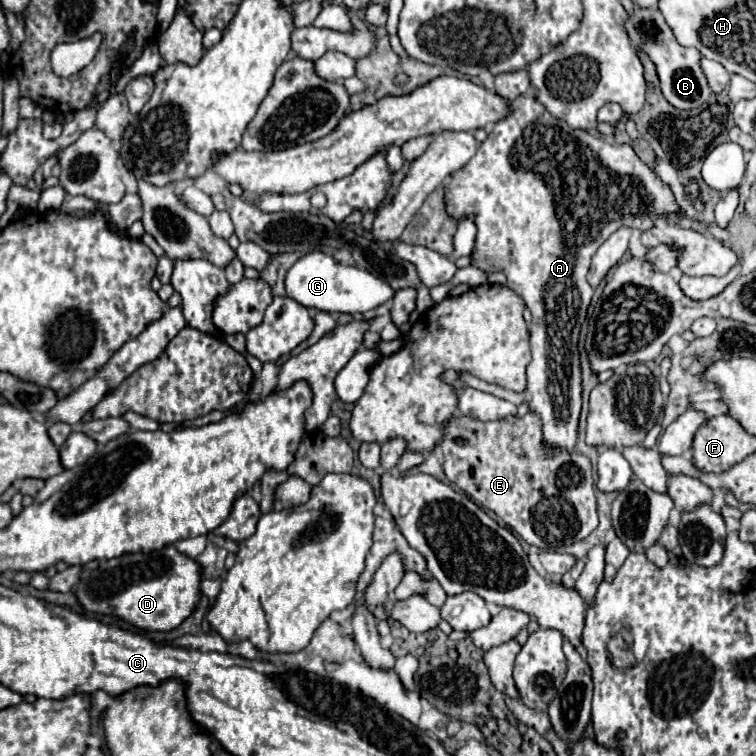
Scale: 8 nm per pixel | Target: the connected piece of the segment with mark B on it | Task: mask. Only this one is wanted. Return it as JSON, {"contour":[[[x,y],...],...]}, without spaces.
{"contour":[[[634,7],[634,11],[628,13],[628,19],[624,21],[624,29],[630,37],[630,43],[634,47],[642,49],[650,57],[650,61],[656,65],[660,89],[670,105],[674,105],[678,109],[694,109],[708,101],[710,87],[708,87],[706,75],[702,73],[702,67],[700,67],[700,57],[702,57],[700,51],[682,47],[676,41],[672,29],[668,29],[662,13],[656,7],[648,7],[648,9]]]}

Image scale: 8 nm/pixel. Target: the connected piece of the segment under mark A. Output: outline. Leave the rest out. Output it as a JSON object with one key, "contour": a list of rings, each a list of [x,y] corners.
{"contour":[[[522,95],[510,103],[508,117],[504,117],[494,125],[492,133],[488,133],[488,137],[480,143],[476,155],[468,161],[468,165],[452,173],[450,181],[444,185],[444,203],[446,213],[452,219],[464,219],[468,215],[474,215],[478,233],[470,255],[472,265],[482,269],[484,273],[502,271],[508,277],[508,287],[524,299],[524,303],[532,313],[530,323],[532,361],[526,369],[528,385],[522,393],[492,387],[468,373],[458,375],[456,371],[444,373],[444,381],[448,381],[450,385],[454,383],[456,387],[462,389],[472,387],[492,393],[500,399],[514,403],[516,407],[526,403],[530,413],[536,413],[540,417],[544,447],[566,449],[568,453],[574,453],[578,439],[578,417],[582,409],[582,373],[580,373],[578,343],[580,343],[580,329],[586,319],[586,311],[594,293],[594,289],[584,289],[590,259],[596,253],[596,249],[620,227],[648,231],[652,229],[656,219],[668,213],[682,215],[670,185],[666,185],[646,163],[642,163],[630,145],[610,145],[602,139],[592,137],[582,129],[570,129],[564,121],[552,117],[544,109],[544,105],[540,105],[534,97]]]}

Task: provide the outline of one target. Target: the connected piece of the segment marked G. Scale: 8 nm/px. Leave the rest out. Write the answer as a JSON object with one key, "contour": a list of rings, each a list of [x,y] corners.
{"contour":[[[314,251],[300,257],[286,273],[286,295],[298,301],[300,305],[314,307],[318,311],[358,315],[392,299],[394,289],[386,281],[380,281],[376,275],[364,269],[358,269],[354,265],[344,265],[328,253]]]}

